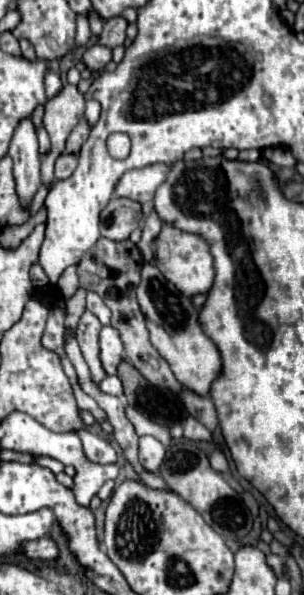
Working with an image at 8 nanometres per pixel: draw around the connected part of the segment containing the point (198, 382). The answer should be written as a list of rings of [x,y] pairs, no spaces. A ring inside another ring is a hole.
[[[145,262],[141,268],[141,284],[137,288],[137,300],[141,312],[151,328],[151,344],[167,360],[175,378],[191,392],[205,396],[209,394],[211,380],[219,376],[219,350],[213,340],[199,328],[199,310],[193,306],[191,298],[183,296],[155,264]],[[157,324],[157,326],[155,326]]]

